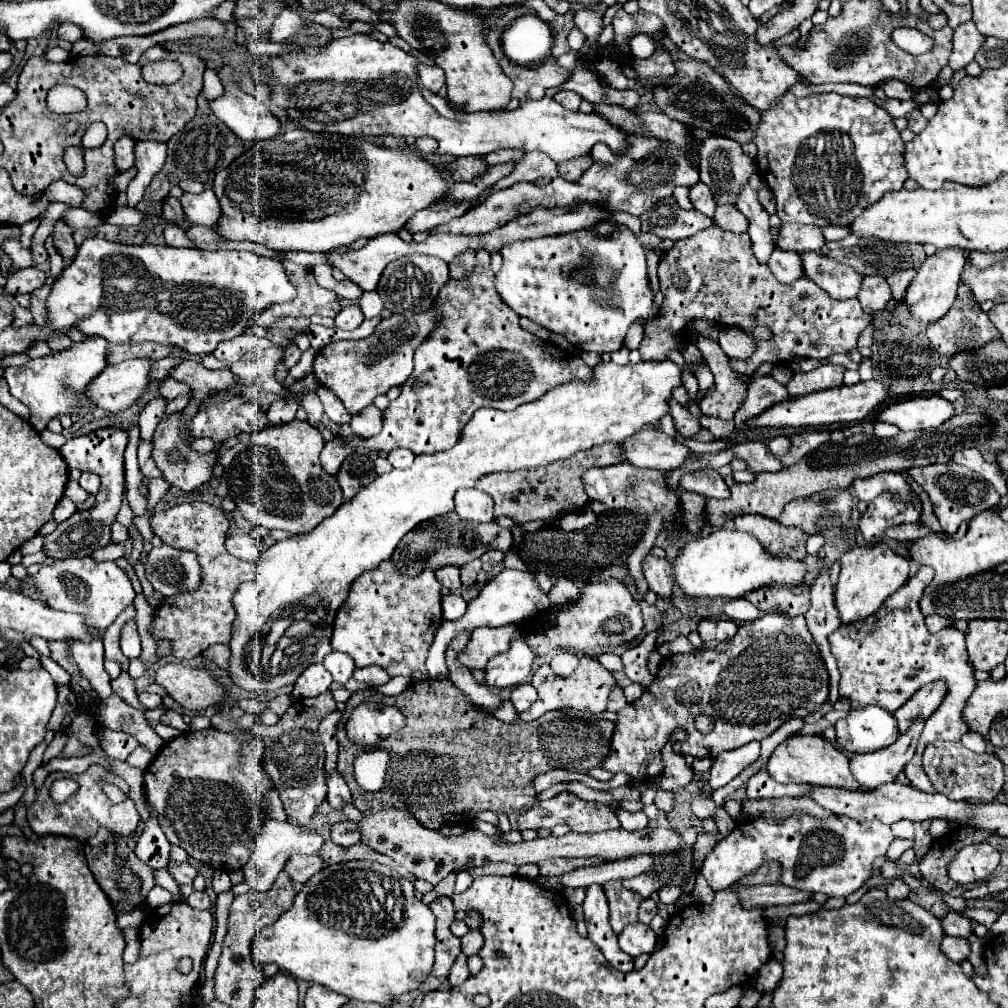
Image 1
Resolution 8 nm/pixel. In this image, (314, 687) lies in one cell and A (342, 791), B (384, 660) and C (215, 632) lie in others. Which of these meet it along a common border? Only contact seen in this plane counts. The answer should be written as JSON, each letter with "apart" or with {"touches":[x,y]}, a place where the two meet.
{"A":"apart","B":"apart","C":"apart"}

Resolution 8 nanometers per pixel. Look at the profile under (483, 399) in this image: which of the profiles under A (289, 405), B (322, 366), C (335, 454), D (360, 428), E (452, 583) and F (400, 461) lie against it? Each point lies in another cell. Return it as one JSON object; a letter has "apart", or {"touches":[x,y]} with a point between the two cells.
{"A":"apart","B":{"touches":[421,343]},"C":{"touches":[346,444]},"D":{"touches":[374,434]},"E":"apart","F":{"touches":[405,448]}}

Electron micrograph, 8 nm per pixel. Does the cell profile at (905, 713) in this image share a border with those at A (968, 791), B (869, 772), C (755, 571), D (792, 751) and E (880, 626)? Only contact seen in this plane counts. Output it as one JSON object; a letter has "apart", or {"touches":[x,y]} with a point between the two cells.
{"A":"apart","B":{"touches":[911,723]},"C":"apart","D":"apart","E":{"touches":[921,688]}}

